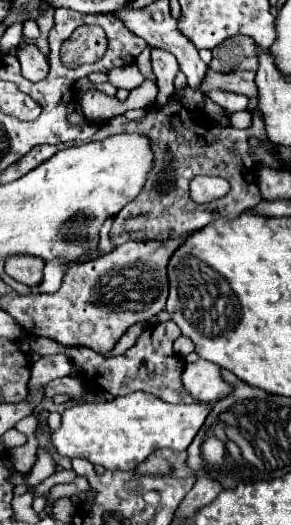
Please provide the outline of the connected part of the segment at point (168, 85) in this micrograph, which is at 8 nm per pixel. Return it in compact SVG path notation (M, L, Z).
M152 47L150 57L152 57L152 69L158 77L156 105L166 105L168 97L174 93L174 77L180 71L180 67L176 65L176 57L172 57L172 53L168 53L164 49Z

